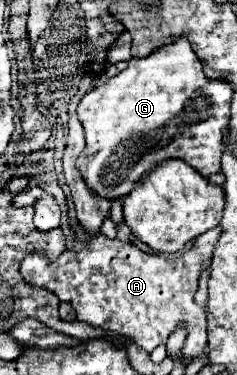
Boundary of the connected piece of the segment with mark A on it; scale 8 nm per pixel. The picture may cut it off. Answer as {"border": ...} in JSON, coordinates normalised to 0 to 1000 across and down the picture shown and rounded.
{"border":[[[928,603],[861,619],[785,677],[743,688],[616,677],[549,645],[464,640],[414,624],[338,672],[278,667],[236,699],[169,677],[127,677],[93,693],[84,725],[118,757],[194,768],[262,805],[295,805],[338,859],[540,896],[582,928],[624,939],[675,912],[700,912],[759,853],[776,853],[793,864],[793,901],[768,939],[785,955],[819,955],[869,928],[869,827],[819,805],[819,784],[852,720],[886,715],[928,619]]]}

